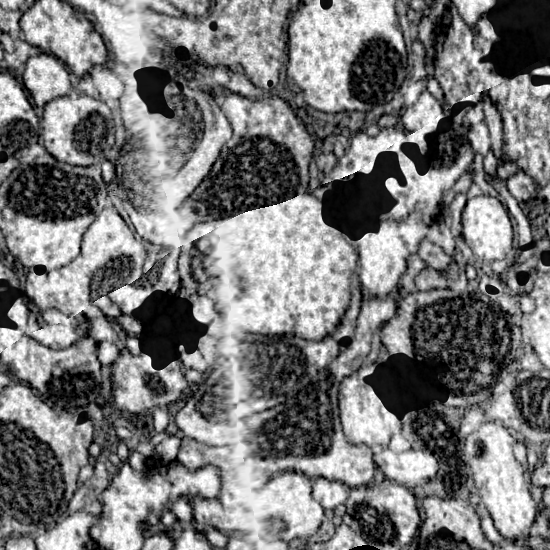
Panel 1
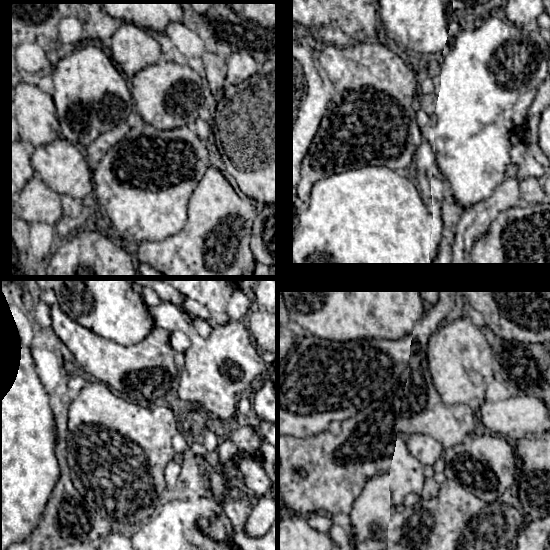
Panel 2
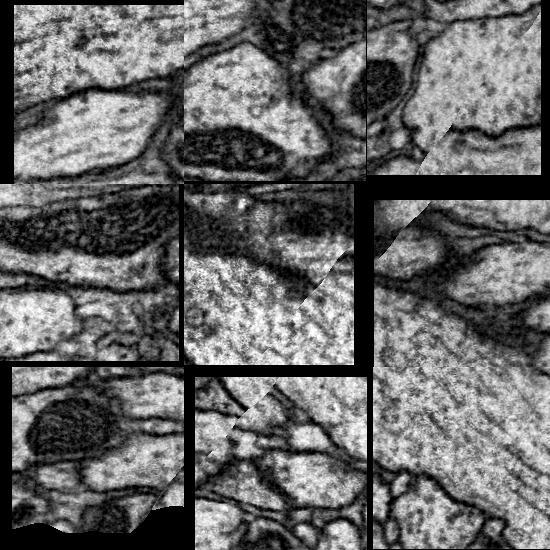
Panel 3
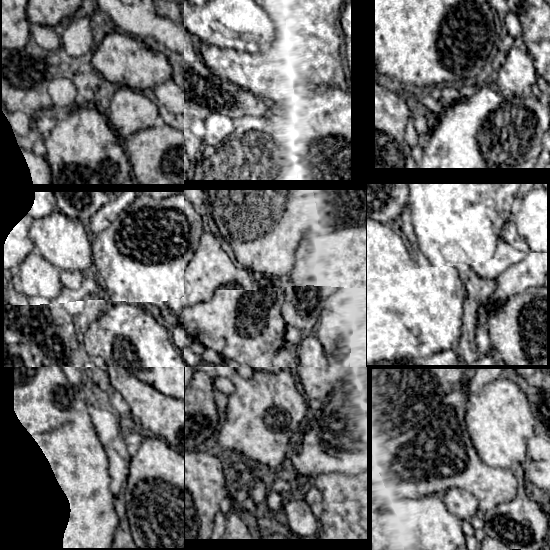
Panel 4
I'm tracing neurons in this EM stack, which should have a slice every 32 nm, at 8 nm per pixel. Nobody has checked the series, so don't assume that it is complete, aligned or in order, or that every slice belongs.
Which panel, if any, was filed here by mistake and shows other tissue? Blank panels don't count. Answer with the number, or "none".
3

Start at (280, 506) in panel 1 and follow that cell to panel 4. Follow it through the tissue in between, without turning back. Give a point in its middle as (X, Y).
(419, 537)

